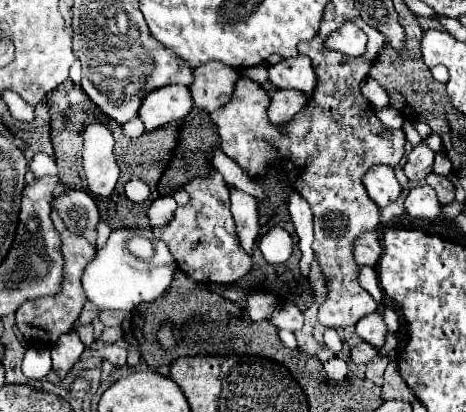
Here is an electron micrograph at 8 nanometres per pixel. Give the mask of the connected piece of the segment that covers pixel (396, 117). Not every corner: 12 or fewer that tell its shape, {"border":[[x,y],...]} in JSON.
{"border":[[392,107],[376,111],[388,129],[400,129],[404,117]]}

